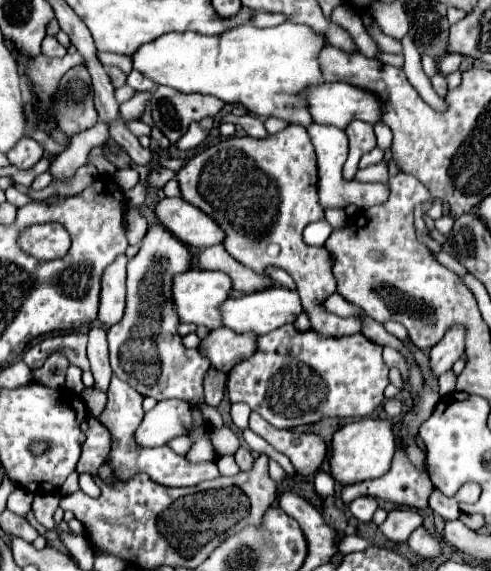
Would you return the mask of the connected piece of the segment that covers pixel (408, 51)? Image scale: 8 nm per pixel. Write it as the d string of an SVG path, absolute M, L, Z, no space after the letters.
M407 34L401 42L403 42L403 56L405 56L405 68L403 68L405 76L409 78L409 82L415 86L415 90L419 92L419 96L421 96L427 104L431 104L437 112L445 112L445 110L447 110L447 102L445 102L445 98L441 98L441 96L433 90L429 78L425 76L425 72L423 72L423 68L421 68L419 50L415 48L411 36Z

